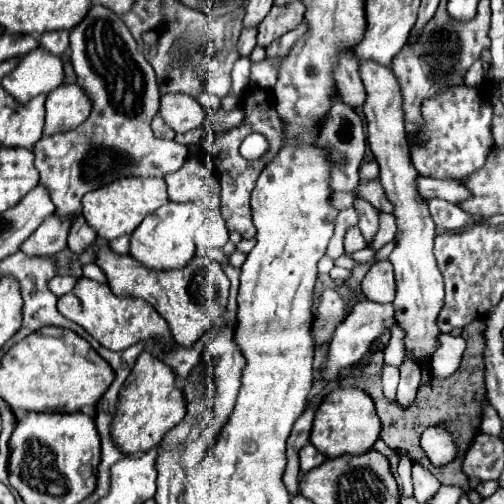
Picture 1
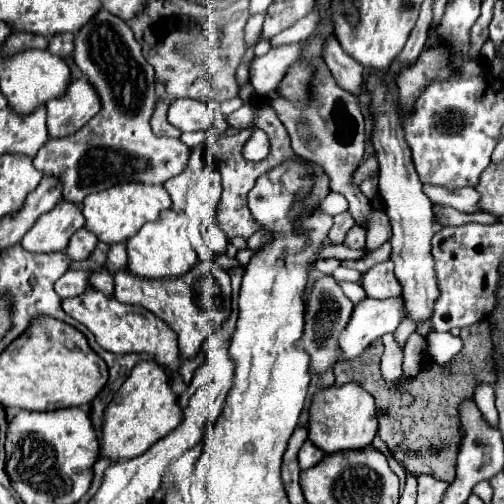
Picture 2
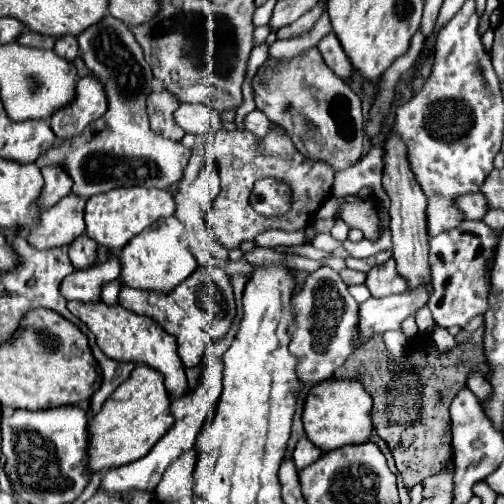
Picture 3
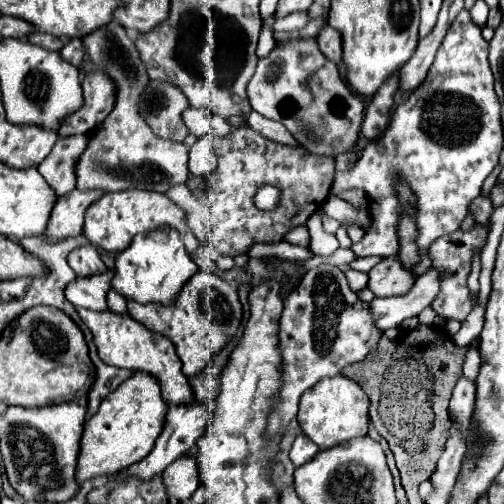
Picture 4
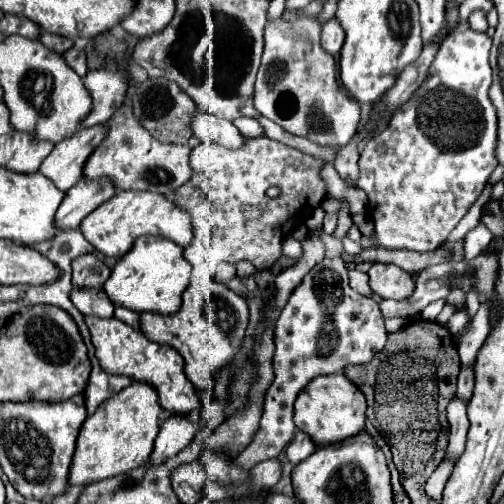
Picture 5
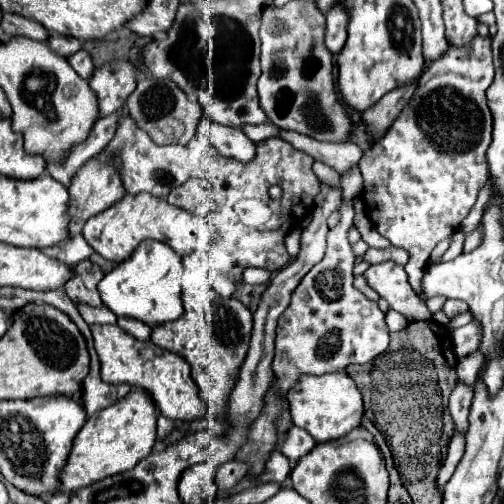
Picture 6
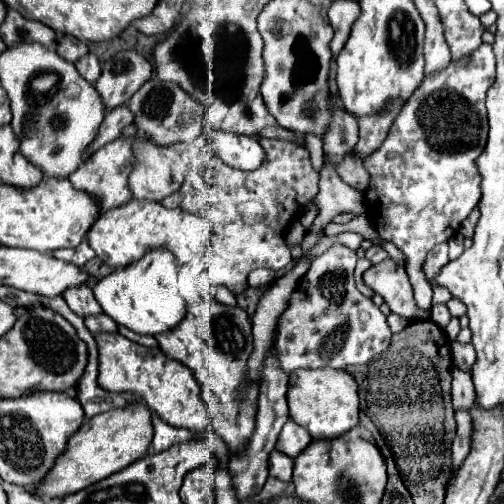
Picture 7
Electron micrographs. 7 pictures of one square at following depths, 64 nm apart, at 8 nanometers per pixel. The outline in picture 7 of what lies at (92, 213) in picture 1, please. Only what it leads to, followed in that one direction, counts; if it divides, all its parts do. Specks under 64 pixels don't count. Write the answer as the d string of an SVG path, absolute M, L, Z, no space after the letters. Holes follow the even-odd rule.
M134 198L124 206L118 206L100 214L100 220L96 220L96 224L88 232L88 244L96 252L96 256L114 270L134 264L146 252L156 250L156 248L170 250L176 256L178 264L184 266L190 262L190 258L198 256L202 248L200 220L202 218L182 212L180 208L168 210L162 204Z

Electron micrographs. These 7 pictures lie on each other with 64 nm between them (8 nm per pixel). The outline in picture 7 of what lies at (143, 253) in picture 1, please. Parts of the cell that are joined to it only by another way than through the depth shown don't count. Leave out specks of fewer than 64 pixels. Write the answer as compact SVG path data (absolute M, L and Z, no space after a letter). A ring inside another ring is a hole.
M152 250L136 264L126 266L124 270L112 272L94 286L96 302L102 306L102 312L110 316L118 326L124 326L142 336L156 336L158 332L168 332L180 324L186 314L184 302L178 296L178 264L172 252Z

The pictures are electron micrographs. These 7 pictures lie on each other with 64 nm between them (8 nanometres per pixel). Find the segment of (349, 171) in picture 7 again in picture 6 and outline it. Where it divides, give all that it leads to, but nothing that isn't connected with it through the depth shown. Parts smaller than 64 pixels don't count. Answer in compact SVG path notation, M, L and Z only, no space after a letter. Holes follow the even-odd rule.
M280 132L284 140L288 140L294 148L308 152L314 160L320 160L328 166L332 166L340 176L344 176L350 168L358 164L358 158L362 156L362 148L354 144L352 140L342 142L342 144L332 144L332 142L316 142L308 136L296 134L296 132Z

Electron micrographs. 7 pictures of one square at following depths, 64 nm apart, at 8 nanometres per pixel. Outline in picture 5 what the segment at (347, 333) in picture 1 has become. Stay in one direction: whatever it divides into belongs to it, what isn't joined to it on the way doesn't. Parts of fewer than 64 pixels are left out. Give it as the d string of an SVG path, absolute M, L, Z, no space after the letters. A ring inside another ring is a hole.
M484 248L480 252L480 256L472 258L472 260L458 260L458 262L444 262L444 264L438 264L438 266L428 266L426 270L422 270L416 278L416 290L414 294L404 300L404 302L394 302L394 300L382 300L380 302L380 310L384 314L384 318L390 318L390 316L410 316L414 312L420 312L426 308L428 302L432 300L438 300L438 298L444 298L448 296L448 292L452 292L452 288L460 288L464 294L470 292L470 288L476 288L478 290L478 300L480 304L486 304L488 306L488 322L490 326L496 326L496 320L500 320L500 310L496 308L498 306L498 298L496 298L496 272L498 272L498 248Z

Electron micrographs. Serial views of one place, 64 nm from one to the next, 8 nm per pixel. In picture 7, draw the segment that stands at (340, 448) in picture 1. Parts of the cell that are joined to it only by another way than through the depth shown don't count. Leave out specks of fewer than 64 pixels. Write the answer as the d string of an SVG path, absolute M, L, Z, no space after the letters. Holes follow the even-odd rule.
M318 368L318 370L296 370L290 376L292 386L288 388L290 418L304 426L314 438L336 438L358 424L358 386L346 370Z

